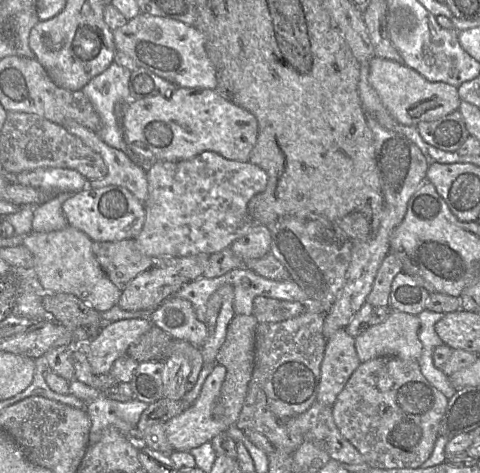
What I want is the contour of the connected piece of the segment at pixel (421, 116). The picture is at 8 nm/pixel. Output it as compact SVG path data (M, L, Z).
M373 57L370 60L368 82L380 97L389 114L402 125L416 126L419 122L436 120L457 111L461 102L456 87L444 82L430 82L404 63L384 58Z

